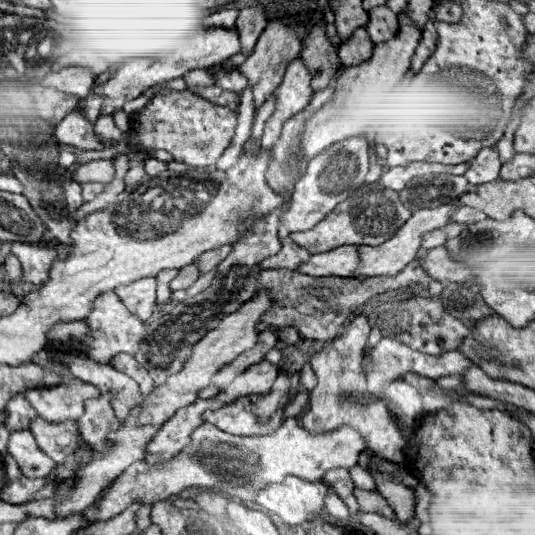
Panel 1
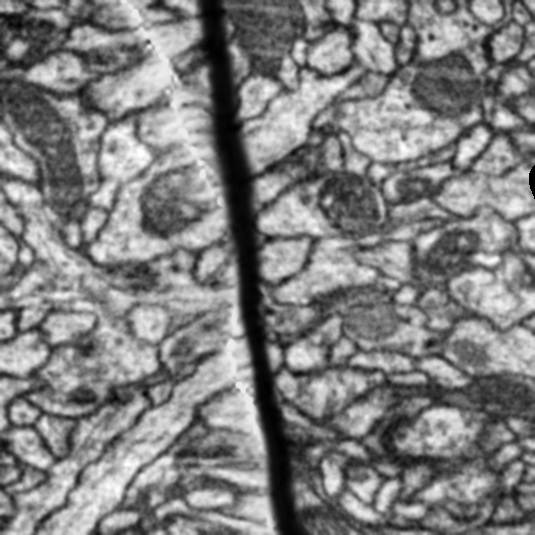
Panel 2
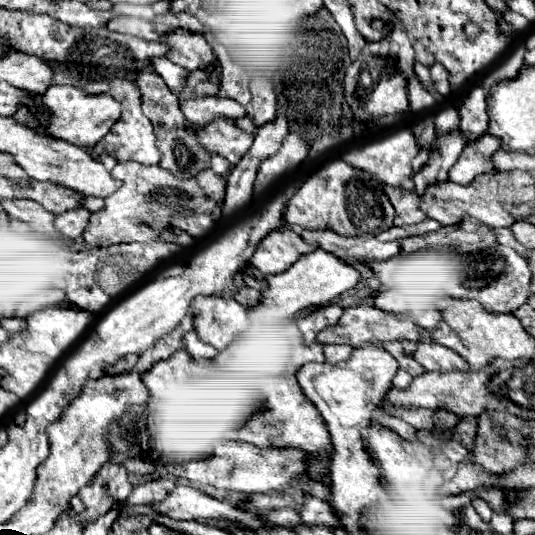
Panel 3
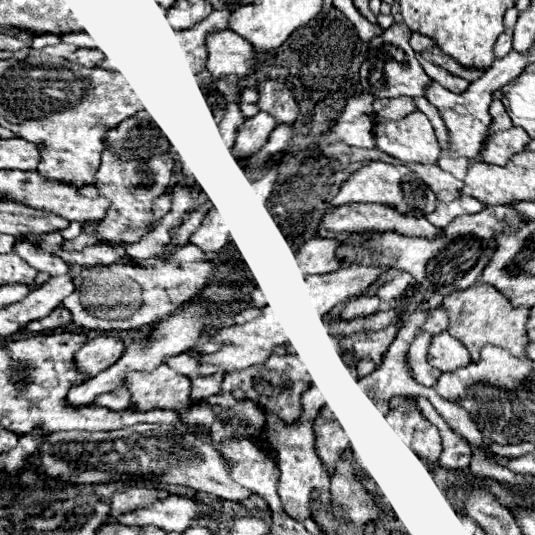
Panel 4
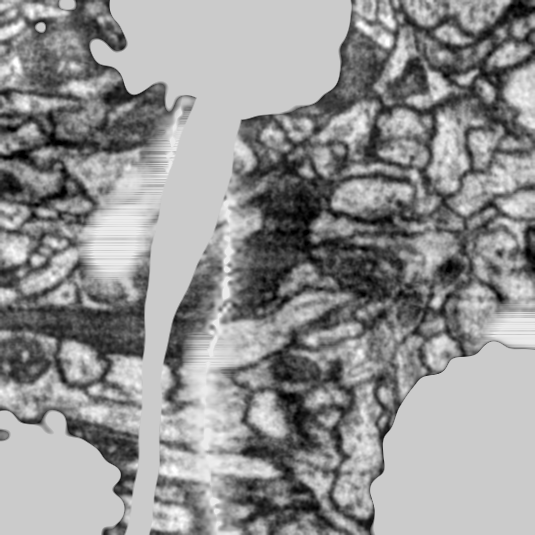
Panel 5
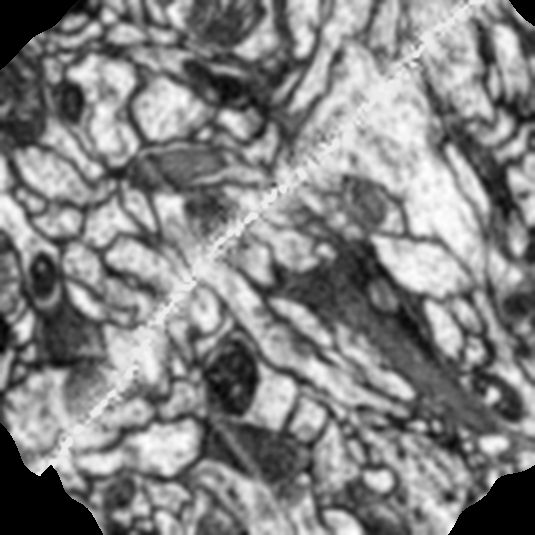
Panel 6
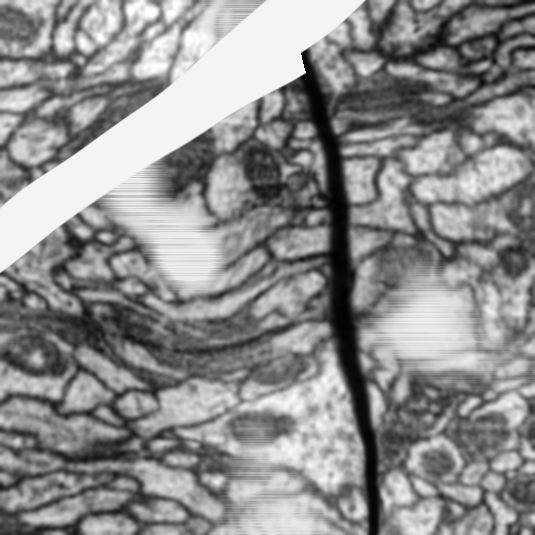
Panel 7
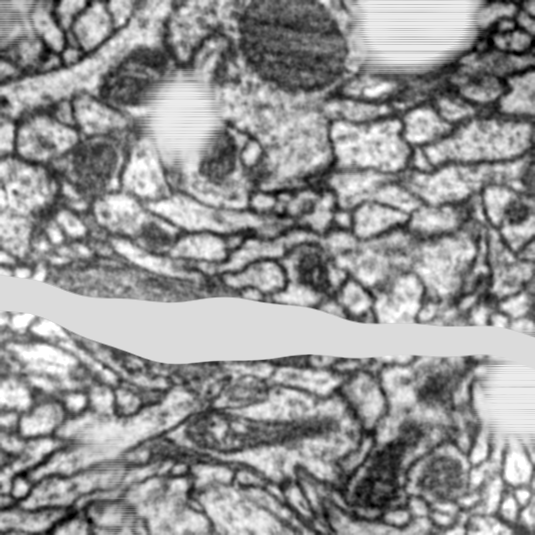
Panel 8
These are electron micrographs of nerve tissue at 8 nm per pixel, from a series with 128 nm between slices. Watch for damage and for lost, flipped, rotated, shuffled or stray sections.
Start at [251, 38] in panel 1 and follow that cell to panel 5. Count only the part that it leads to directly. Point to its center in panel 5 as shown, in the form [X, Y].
[299, 127]

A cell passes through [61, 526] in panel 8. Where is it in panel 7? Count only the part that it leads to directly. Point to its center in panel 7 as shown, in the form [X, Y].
[115, 527]

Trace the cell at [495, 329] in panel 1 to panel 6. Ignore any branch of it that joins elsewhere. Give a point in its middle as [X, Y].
[167, 108]

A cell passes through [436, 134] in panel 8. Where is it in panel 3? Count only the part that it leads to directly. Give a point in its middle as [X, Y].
[480, 160]

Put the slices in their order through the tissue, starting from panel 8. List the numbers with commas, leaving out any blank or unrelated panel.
8, 7, 6, 5, 4, 3, 2, 1

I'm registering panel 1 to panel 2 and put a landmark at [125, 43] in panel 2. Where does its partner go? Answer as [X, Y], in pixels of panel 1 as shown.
[93, 66]

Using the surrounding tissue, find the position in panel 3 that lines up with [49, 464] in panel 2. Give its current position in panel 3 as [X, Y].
[18, 432]

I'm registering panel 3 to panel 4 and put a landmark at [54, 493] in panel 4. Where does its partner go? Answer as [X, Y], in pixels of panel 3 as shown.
[76, 470]

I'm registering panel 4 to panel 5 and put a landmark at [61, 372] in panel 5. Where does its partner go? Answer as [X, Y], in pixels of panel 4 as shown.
[64, 382]

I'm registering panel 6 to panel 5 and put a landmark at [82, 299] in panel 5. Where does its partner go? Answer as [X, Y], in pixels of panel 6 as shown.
[402, 377]

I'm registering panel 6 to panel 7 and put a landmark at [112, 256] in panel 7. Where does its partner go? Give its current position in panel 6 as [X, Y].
[367, 413]

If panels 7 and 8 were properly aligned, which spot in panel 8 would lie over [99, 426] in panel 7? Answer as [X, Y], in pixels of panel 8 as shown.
[77, 436]

